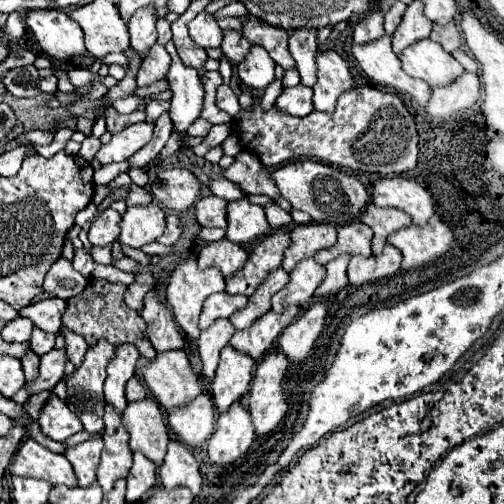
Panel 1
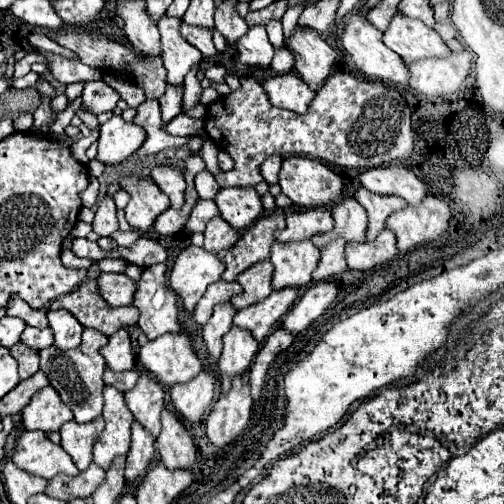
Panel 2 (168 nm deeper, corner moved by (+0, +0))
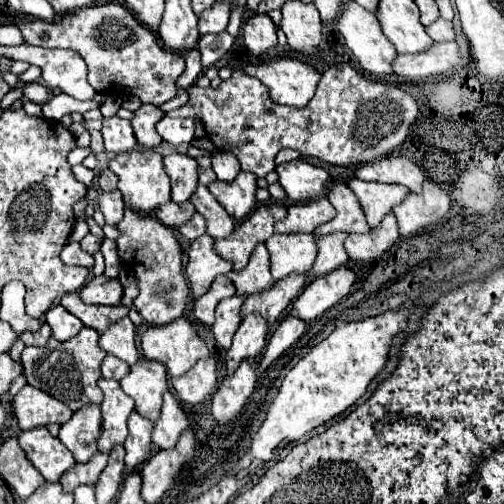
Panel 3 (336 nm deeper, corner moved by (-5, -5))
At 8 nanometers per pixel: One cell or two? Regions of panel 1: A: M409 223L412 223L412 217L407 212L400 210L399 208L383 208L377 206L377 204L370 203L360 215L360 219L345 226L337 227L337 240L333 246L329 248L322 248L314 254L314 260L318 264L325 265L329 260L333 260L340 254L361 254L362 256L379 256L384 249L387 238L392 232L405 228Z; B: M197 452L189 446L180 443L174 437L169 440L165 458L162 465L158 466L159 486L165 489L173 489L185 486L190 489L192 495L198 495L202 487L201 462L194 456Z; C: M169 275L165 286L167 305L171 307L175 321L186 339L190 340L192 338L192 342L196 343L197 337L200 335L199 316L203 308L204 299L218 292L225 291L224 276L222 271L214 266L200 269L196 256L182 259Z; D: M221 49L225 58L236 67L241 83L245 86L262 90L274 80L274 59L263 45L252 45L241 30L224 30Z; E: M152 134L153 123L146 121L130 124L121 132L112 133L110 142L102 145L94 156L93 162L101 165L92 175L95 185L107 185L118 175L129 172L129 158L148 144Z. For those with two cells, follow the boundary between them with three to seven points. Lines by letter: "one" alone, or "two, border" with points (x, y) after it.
A: two, border (359, 220), (363, 221), (372, 231), (370, 249), (373, 254)
B: one
C: one
D: two, border (253, 45), (247, 54), (234, 66)
E: two, border (128, 161), (125, 159), (123, 161), (113, 161), (101, 166)

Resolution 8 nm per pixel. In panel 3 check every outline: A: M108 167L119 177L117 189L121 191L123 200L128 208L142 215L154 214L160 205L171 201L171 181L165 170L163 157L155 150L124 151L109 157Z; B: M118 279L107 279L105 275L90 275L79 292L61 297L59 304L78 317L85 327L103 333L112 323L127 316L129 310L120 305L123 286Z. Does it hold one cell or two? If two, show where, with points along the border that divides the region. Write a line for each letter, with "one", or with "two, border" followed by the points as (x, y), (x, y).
A: one
B: two, border (79, 292), (78, 296), (88, 303), (119, 304)

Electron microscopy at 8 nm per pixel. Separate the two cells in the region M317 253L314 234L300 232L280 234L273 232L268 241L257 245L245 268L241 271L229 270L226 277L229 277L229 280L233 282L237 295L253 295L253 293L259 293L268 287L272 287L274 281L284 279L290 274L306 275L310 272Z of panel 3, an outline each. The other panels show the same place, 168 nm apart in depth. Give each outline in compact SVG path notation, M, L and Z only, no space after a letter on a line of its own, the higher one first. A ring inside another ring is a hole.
M274 233L264 241L270 256L270 272L274 281L290 274L306 275L317 257L318 249L314 234Z
M265 242L257 245L246 267L241 271L229 270L226 277L233 282L236 294L241 296L259 293L274 285L270 272L270 256Z

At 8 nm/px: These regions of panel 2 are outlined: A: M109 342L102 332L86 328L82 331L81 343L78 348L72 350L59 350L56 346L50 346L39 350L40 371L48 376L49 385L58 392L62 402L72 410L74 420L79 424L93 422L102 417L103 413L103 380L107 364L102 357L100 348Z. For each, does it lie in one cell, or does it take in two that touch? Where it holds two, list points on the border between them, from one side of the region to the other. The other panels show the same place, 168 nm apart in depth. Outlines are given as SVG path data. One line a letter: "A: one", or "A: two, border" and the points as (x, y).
A: one

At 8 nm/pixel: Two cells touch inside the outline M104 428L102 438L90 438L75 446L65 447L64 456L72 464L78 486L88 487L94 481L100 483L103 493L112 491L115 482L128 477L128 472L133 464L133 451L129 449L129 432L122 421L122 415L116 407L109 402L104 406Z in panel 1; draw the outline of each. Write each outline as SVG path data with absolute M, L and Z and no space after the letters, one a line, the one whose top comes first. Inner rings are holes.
M109 402L104 406L104 447L97 468L97 482L103 493L112 491L115 482L128 477L133 464L133 451L129 449L129 432L122 421L122 415Z
M90 438L75 446L65 447L64 456L72 464L78 486L88 487L97 481L97 468L104 447L103 438Z

